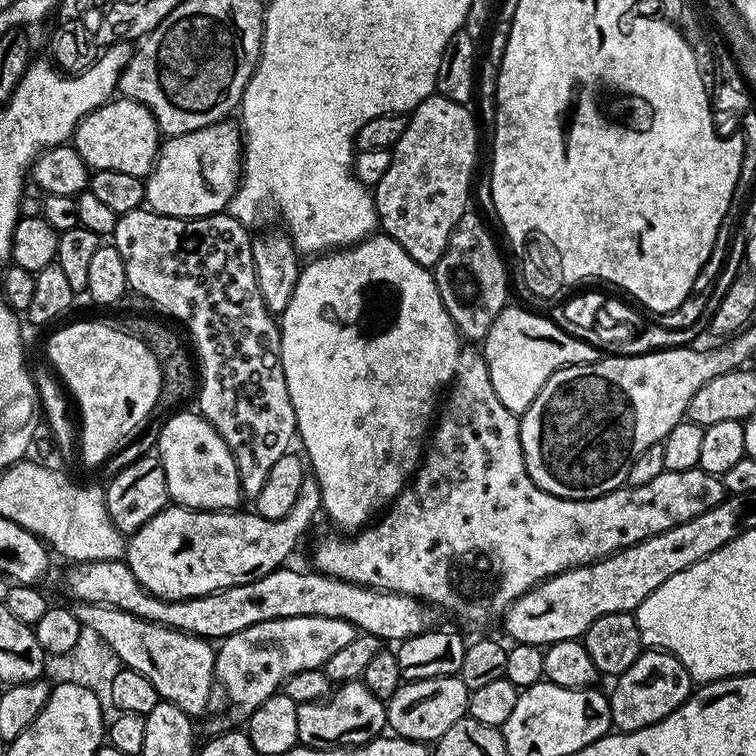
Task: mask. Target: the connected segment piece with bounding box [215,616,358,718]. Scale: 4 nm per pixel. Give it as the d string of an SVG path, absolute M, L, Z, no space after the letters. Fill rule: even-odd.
M303 616L258 622L258 626L238 630L238 634L219 641L215 649L216 679L219 687L224 687L233 710L247 718L266 698L277 695L292 675L323 669L324 663L354 642L357 634L358 629L342 618Z

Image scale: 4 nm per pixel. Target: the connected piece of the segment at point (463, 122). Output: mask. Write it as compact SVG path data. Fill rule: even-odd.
M439 94L425 98L407 117L406 130L402 138L398 138L395 148L391 149L389 169L374 187L376 218L383 235L397 240L414 262L425 266L434 266L439 262L458 218L462 218L462 214L470 208L468 191L472 188L476 147L480 144L476 137L476 120L470 109L468 104L459 104Z

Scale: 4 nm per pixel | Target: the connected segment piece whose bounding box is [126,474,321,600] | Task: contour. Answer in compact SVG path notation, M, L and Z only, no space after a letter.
M305 475L302 490L298 490L298 502L281 520L267 520L248 510L193 510L183 506L169 506L162 509L150 522L131 533L126 540L126 563L134 574L134 578L150 594L163 600L189 600L195 596L205 596L211 592L220 592L230 586L242 586L246 582L254 582L285 563L284 560L296 548L296 543L304 536L304 531L312 524L316 512L321 511L320 487L316 477Z

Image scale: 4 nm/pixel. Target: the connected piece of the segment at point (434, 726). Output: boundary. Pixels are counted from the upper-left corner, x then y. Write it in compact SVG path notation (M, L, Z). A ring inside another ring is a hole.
M459 676L442 678L422 678L401 683L398 690L386 702L388 728L402 740L435 742L454 726L462 717L468 715L468 687Z

